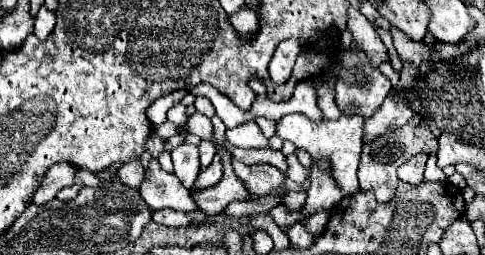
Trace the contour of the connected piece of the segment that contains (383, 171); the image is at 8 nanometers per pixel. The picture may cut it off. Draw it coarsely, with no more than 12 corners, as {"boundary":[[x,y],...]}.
{"boundary":[[407,124],[363,146],[359,186],[389,202],[397,168],[438,150],[425,124]]}

